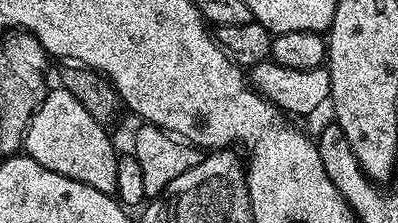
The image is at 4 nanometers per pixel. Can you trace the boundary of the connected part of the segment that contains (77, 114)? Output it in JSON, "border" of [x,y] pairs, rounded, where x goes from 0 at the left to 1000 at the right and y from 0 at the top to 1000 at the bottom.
{"border":[[[141,390],[141,404],[133,395],[116,417],[111,453],[75,534],[55,668],[68,700],[106,731],[106,749],[116,749],[126,767],[146,767],[146,785],[166,785],[166,803],[216,821],[216,839],[236,839],[236,857],[281,874],[291,857],[296,673],[281,655],[271,592],[274,583],[264,565],[246,552],[246,534],[236,534],[236,516],[226,516],[226,498],[216,498],[216,480],[206,480],[206,462],[196,462],[196,444],[186,444],[186,426],[176,426],[176,408],[166,408],[158,390]]]}

